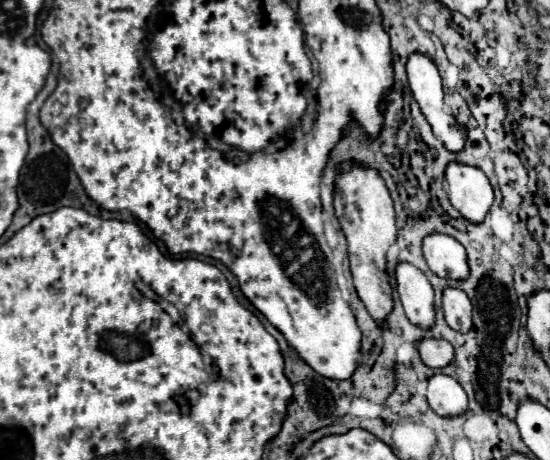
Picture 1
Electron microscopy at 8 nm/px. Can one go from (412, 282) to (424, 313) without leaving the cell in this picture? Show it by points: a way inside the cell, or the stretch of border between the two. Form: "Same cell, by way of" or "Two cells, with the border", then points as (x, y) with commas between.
Same cell, by way of (418, 298)

